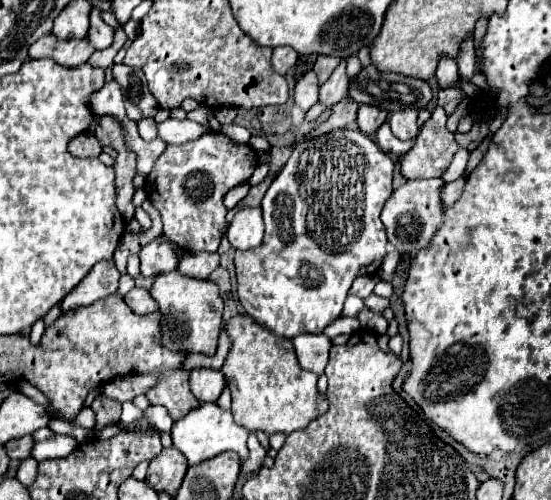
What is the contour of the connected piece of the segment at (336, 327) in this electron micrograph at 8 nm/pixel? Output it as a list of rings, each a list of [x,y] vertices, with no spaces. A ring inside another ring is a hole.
[[[339,317],[339,319],[335,319],[331,325],[327,325],[327,327],[323,329],[323,333],[325,333],[329,339],[333,339],[333,337],[337,337],[337,335],[351,335],[351,331],[355,333],[357,329],[359,329],[357,319]],[[351,323],[353,323],[353,327],[351,327]]]

